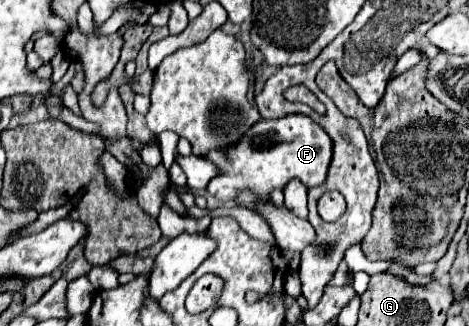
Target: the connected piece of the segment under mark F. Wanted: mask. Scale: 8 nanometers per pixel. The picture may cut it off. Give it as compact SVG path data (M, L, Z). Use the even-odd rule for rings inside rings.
M288 115L282 119L260 119L238 147L230 147L228 153L214 151L214 155L208 155L206 159L222 167L222 175L208 187L216 199L234 201L240 187L250 187L250 191L270 197L272 189L284 189L284 185L294 177L298 177L306 187L322 185L332 159L332 141L310 117Z

